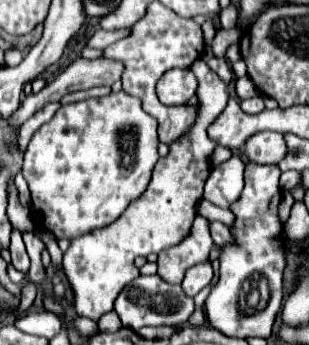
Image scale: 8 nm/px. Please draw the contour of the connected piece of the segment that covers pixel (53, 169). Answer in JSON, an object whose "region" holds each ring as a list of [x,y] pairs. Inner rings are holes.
{"region":[[[111,91],[101,99],[61,105],[55,117],[33,135],[23,159],[23,175],[31,191],[31,215],[35,223],[51,231],[57,239],[75,239],[113,223],[147,189],[151,171],[159,159],[157,147],[157,121],[143,111],[137,97],[127,95],[125,91]]]}

